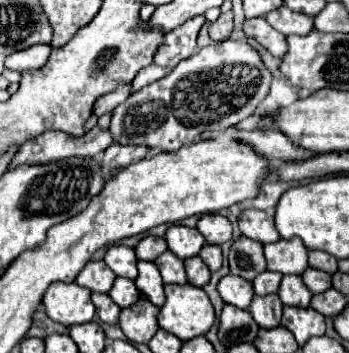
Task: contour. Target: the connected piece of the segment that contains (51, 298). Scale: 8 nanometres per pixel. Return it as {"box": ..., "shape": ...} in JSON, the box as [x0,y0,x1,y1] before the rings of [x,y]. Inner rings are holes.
{"box":[43,282,95,326],"shape":[[[53,282],[43,294],[43,306],[47,316],[63,326],[91,322],[95,316],[95,308],[91,304],[91,290],[75,282]]]}

